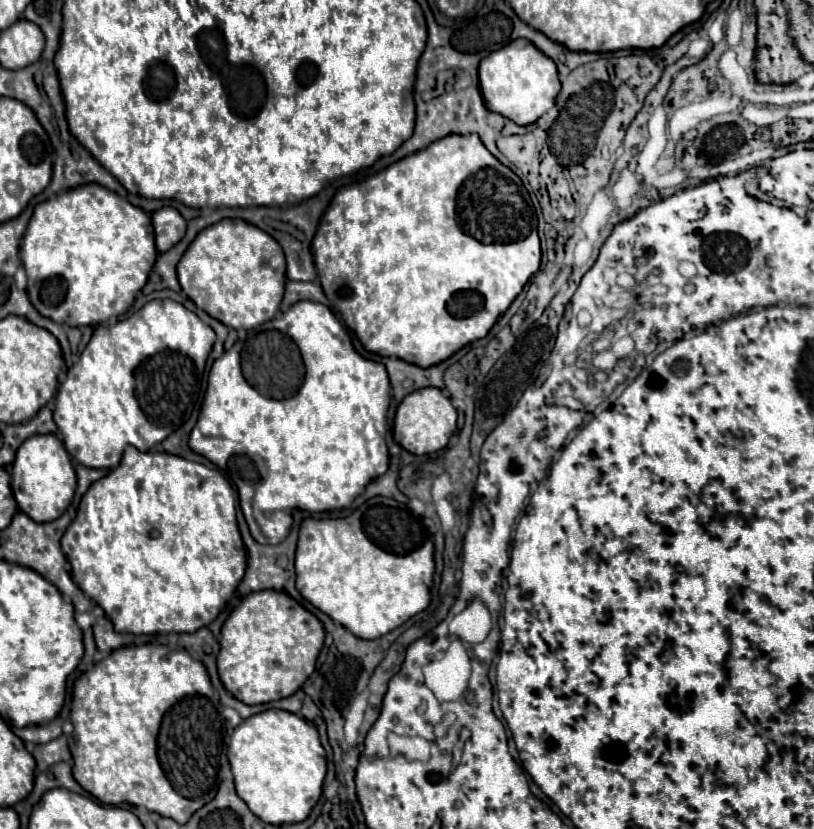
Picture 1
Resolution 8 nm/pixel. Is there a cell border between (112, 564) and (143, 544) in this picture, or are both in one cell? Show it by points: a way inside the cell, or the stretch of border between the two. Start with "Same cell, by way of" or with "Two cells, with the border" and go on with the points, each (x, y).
Same cell, by way of (123, 542), (134, 542)

